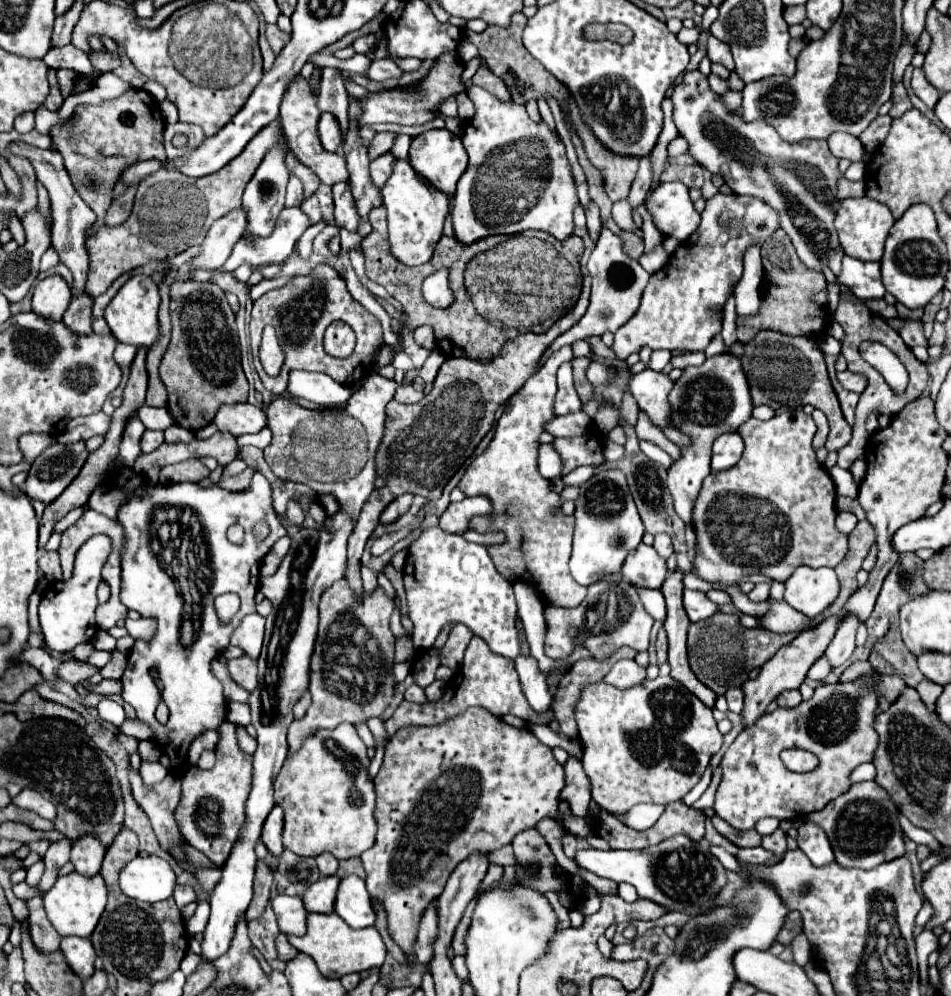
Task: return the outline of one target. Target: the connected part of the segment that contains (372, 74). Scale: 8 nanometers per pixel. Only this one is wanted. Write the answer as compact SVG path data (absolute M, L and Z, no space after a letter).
M374 60L366 72L366 76L370 80L386 80L386 78L394 78L394 76L400 76L402 70L396 66L394 60Z

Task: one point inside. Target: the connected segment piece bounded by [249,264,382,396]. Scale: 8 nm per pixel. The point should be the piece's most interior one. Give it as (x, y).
(301, 310)

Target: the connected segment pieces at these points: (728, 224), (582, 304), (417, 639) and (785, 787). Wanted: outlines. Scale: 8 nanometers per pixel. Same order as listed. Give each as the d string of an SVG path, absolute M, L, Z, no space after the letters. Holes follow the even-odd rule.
M716 194L710 200L706 200L706 208L702 210L702 222L698 230L670 254L668 262L662 270L654 272L650 276L648 286L642 292L640 306L636 314L614 334L614 354L618 360L626 360L630 354L640 352L644 346L650 350L706 350L710 340L722 332L722 310L732 294L734 286L738 284L742 276L742 256L748 246L762 244L764 238L768 238L776 228L780 226L778 214L768 208L768 204L760 202L752 196L738 196L738 194Z
M590 276L582 278L582 292L574 308L554 322L542 334L520 334L514 340L506 340L498 356L490 362L470 360L466 356L448 358L436 380L430 394L422 398L420 404L400 404L392 400L388 404L388 418L386 418L386 432L380 442L380 450L376 454L376 468L378 474L388 474L388 486L384 490L374 490L372 498L364 504L360 512L360 520L356 522L354 532L348 538L348 560L344 578L354 592L356 602L362 602L362 578L360 578L360 558L366 540L374 532L380 522L382 510L396 498L406 492L420 494L428 500L438 500L442 496L444 486L448 480L458 472L458 468L472 456L480 440L488 434L494 424L496 408L502 406L516 390L522 388L528 376L536 372L536 364L544 350L560 336L568 326L576 324L576 318L584 314L588 308L588 294L590 294Z
M438 526L426 528L418 540L412 542L404 566L404 586L406 586L406 598L410 608L410 620L414 622L414 634L412 642L416 650L428 650L442 628L446 624L464 624L470 628L472 636L482 638L490 652L504 656L504 658L516 658L520 652L520 642L516 634L516 600L512 592L512 582L502 578L498 574L492 558L488 556L488 550L480 544L466 542L462 536L452 536Z
M848 682L848 684L824 684L818 686L814 698L808 702L800 702L796 708L776 708L770 714L764 714L756 726L748 726L738 734L738 738L730 744L722 758L722 782L716 790L716 798L712 810L716 816L726 820L736 830L752 830L754 824L764 816L776 816L780 820L798 820L814 810L822 810L828 802L836 800L850 788L850 772L862 764L870 762L872 754L878 746L876 732L872 728L878 710L878 698L874 684L864 682ZM786 748L802 748L814 752L820 758L820 766L808 774L790 772L782 760L780 752Z

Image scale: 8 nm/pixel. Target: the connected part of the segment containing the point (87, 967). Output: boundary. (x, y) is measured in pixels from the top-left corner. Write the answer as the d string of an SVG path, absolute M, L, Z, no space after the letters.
M62 938L60 948L64 952L68 966L80 980L86 980L94 974L96 952L88 938Z

